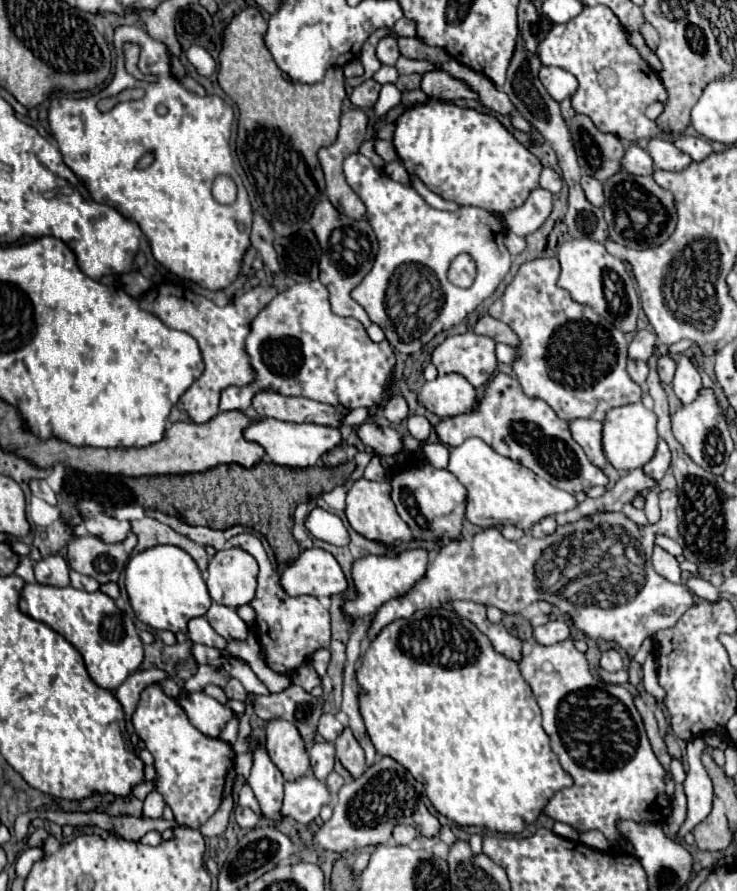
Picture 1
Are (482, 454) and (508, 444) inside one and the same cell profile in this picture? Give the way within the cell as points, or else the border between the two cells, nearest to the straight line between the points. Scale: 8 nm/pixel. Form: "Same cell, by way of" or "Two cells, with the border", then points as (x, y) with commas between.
Two cells, with the border (456, 447), (462, 445), (471, 437), (478, 437), (483, 439), (487, 445), (490, 445), (499, 455), (517, 461), (517, 463), (521, 463), (525, 467)

